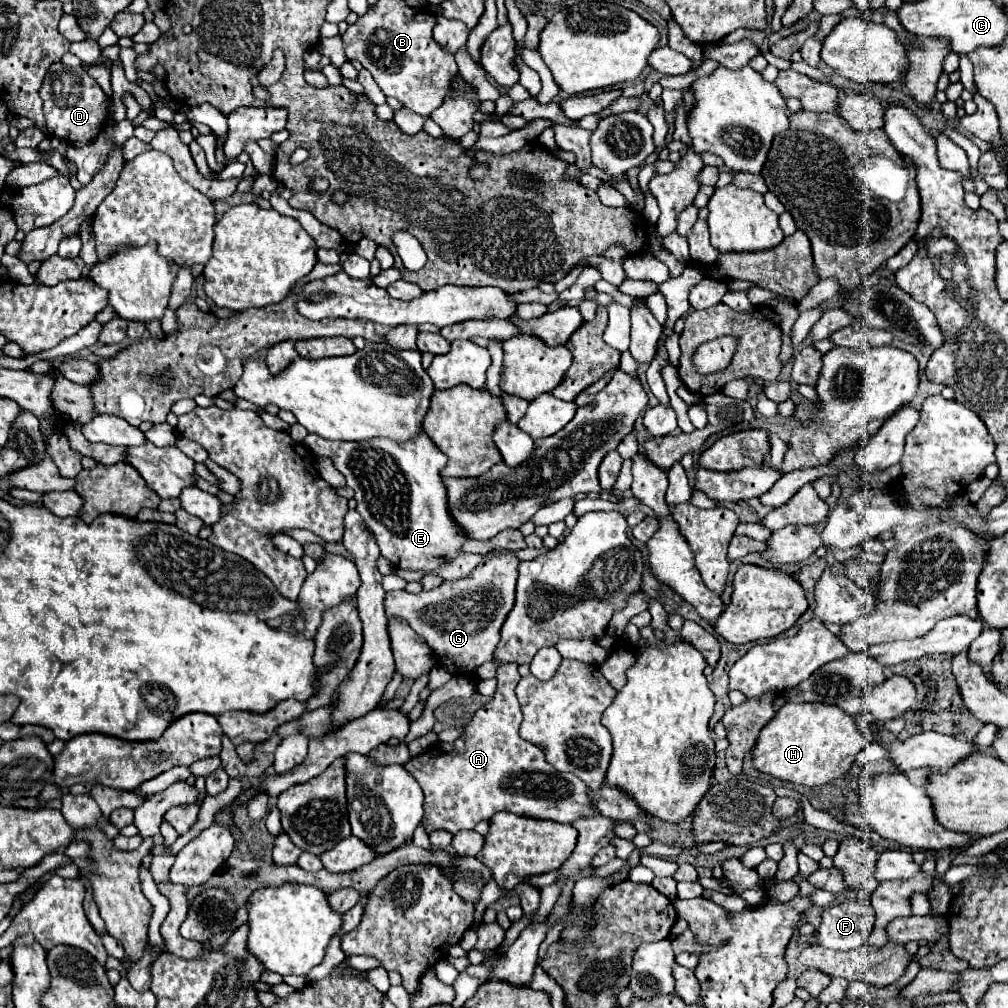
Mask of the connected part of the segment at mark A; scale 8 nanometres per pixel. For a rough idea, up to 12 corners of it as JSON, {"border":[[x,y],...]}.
{"border":[[518,664],[460,738],[404,764],[426,832],[596,816],[520,738]]}

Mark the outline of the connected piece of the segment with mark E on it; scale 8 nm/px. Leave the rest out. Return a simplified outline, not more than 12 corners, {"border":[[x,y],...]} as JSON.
{"border":[[424,432],[304,446],[356,492],[380,554],[432,572],[468,538]]}

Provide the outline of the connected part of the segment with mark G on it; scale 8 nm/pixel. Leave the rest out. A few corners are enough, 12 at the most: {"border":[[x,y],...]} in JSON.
{"border":[[520,560],[472,574],[386,594],[450,672],[492,660]]}

